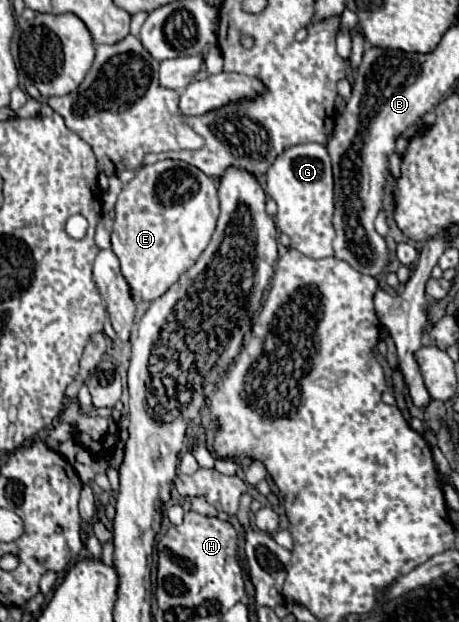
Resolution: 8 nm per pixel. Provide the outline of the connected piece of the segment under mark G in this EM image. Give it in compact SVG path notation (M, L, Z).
M321 144L289 146L275 158L265 174L265 192L277 202L277 226L291 238L291 248L309 258L333 256L333 172L331 158Z

